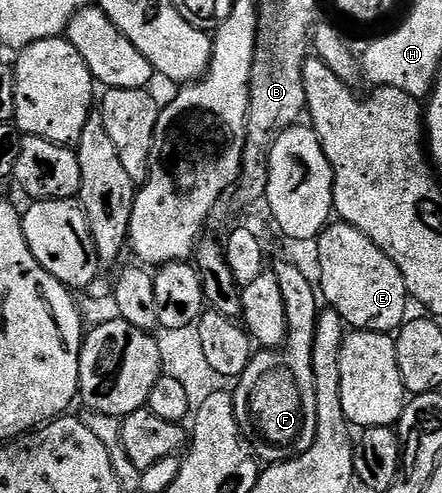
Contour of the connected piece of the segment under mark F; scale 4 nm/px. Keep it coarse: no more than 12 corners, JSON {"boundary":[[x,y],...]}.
{"boundary":[[273,266],[287,340],[237,379],[235,415],[264,463],[317,432],[311,349],[321,313],[299,266]]}

